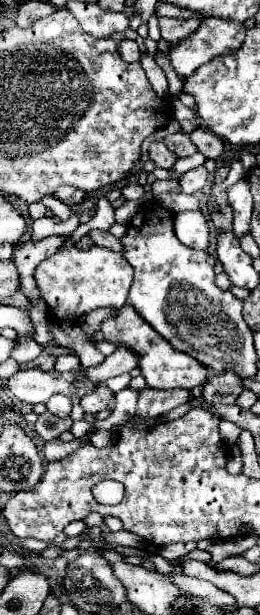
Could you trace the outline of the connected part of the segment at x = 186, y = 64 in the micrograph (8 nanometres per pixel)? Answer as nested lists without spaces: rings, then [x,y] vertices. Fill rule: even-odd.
[[[203,18],[195,34],[169,50],[169,60],[179,76],[189,76],[213,58],[235,52],[243,44],[243,38],[243,24],[221,22],[221,18]]]

